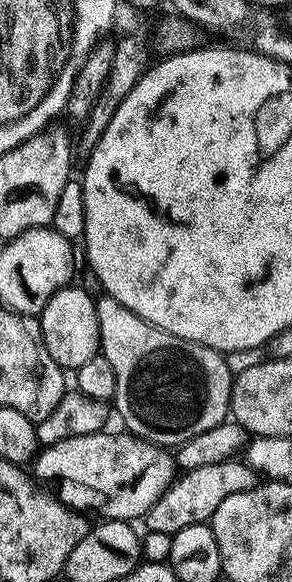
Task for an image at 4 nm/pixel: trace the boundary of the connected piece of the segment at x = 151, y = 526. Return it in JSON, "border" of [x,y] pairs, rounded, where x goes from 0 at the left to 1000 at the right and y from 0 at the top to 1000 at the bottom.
{"border":[[[822,787],[733,794],[733,801],[678,801],[606,816],[582,837],[541,856],[541,863],[514,869],[500,888],[503,912],[589,921],[634,904],[716,899],[733,876],[747,876],[747,869],[760,869],[760,863],[774,863],[788,849],[829,849],[829,842],[856,842],[877,837],[880,830],[884,813]]]}

